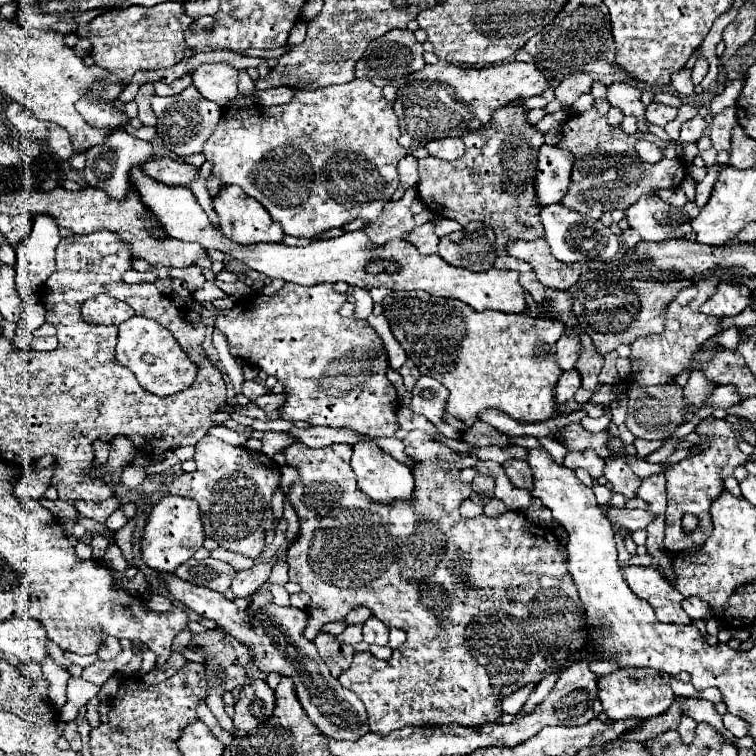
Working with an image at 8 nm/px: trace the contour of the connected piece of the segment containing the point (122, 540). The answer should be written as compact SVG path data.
M130 519L122 529L118 529L118 531L114 533L114 537L116 537L116 545L122 549L126 561L132 561L132 557L134 557L134 553L132 553L134 529L136 529L136 519Z

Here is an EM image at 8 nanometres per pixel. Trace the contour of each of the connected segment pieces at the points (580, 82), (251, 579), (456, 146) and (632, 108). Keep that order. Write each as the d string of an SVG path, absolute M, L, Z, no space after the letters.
M574 71L569 73L562 80L560 85L556 87L554 95L556 99L562 103L562 111L564 113L570 113L570 107L572 103L586 91L590 91L592 87L592 77L588 73L582 73L581 71Z
M272 559L264 561L264 563L256 563L252 569L246 571L238 571L234 581L232 581L232 593L236 597L250 597L270 575L272 569Z
M436 139L426 145L430 155L440 157L444 161L456 161L464 155L464 143L462 139Z
M614 81L608 85L608 103L612 107L622 109L626 117L636 117L638 130L648 132L648 123L644 119L644 105L640 103L640 89L626 83L626 81Z

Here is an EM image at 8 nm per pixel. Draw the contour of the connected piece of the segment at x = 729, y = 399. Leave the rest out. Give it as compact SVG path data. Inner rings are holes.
M718 385L712 393L712 397L706 401L706 405L712 405L712 407L720 407L720 409L728 409L732 405L740 403L738 399L738 391L734 391L734 387L726 387L726 385Z

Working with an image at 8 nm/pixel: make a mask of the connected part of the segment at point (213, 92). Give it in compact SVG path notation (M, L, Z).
M208 63L208 65L198 67L192 79L198 91L206 99L218 105L226 105L230 99L238 95L236 91L238 75L240 75L240 69L232 67L230 63Z

